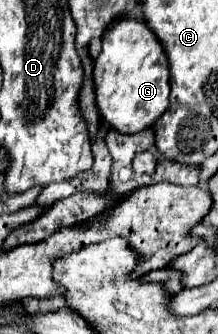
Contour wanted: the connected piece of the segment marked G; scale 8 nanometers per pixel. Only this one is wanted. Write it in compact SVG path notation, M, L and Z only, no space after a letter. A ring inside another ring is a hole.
M121 17L103 35L101 55L95 59L97 107L103 119L117 131L141 131L151 127L169 105L169 63L161 41L145 21Z

